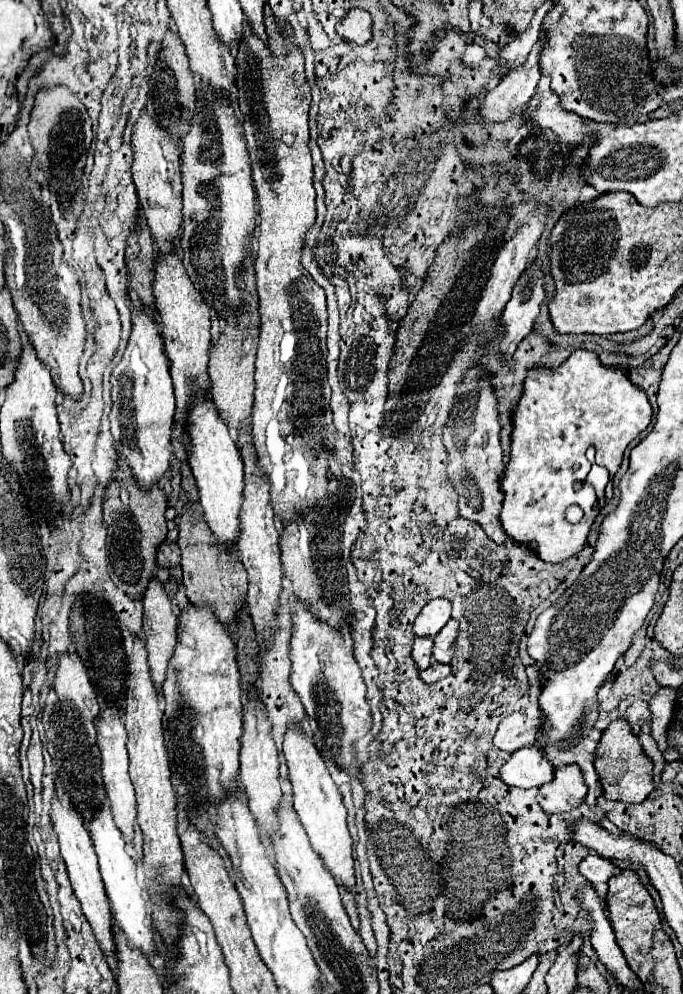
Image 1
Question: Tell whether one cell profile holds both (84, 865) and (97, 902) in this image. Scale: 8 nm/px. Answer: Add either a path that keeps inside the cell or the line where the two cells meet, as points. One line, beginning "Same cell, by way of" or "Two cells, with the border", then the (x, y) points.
Same cell, by way of (91, 884)

